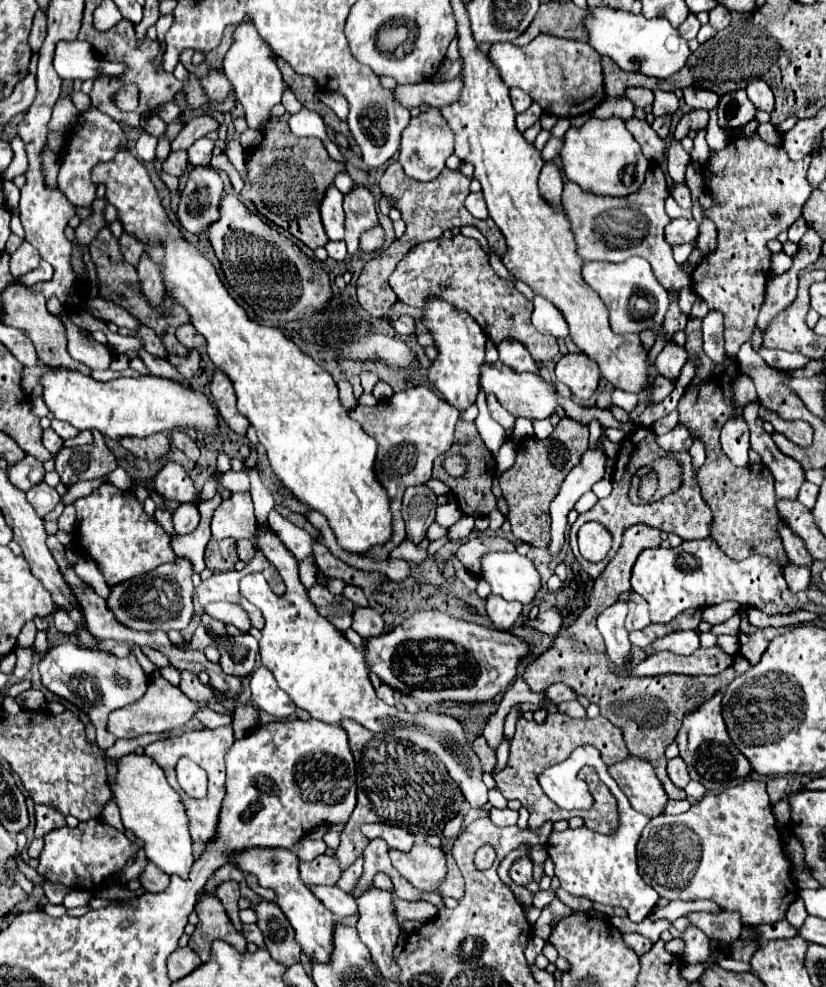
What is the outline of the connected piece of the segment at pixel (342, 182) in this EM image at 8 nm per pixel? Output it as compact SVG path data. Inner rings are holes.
M341 172L341 174L337 174L337 178L335 178L335 188L337 188L343 196L353 190L353 184L355 184L355 182L349 178L347 172Z

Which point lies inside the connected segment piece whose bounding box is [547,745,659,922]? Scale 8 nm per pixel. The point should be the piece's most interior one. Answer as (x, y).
(602, 868)

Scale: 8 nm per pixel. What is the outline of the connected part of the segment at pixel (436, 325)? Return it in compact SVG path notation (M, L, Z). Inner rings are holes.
M431 298L425 306L425 326L435 338L439 356L433 360L429 368L429 380L431 384L441 392L445 400L449 400L451 406L457 410L467 410L471 404L475 404L475 398L479 394L477 378L479 378L479 366L485 358L485 342L487 336L483 328L465 312L453 310L453 306L447 306L447 302L441 302L439 298Z

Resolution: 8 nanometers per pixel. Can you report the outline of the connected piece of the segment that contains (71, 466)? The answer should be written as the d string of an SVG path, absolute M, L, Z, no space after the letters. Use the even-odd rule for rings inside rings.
M93 432L95 444L61 448L55 456L55 470L63 484L75 484L79 480L103 478L117 468L113 452L105 446L105 438Z

